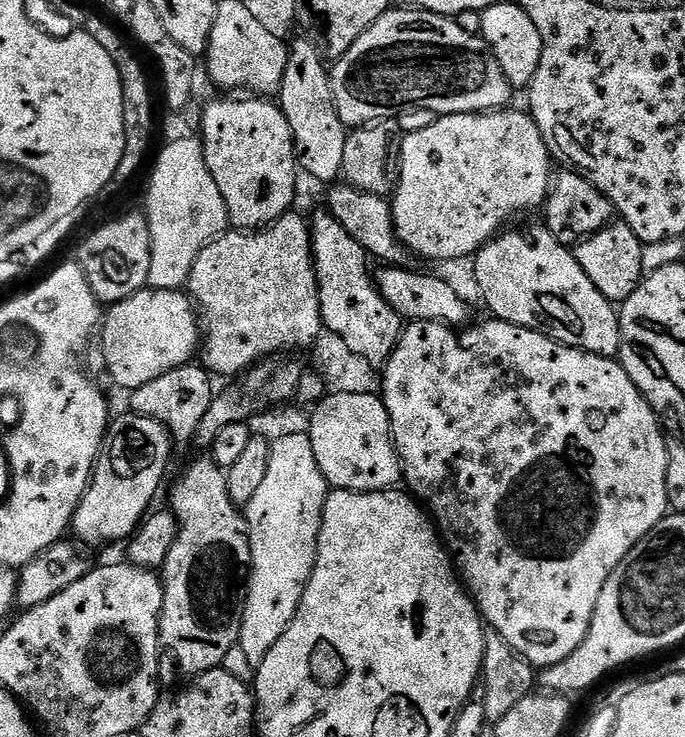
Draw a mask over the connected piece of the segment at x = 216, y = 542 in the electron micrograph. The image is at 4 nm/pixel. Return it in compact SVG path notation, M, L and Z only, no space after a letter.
M210 458L196 460L180 477L176 480L176 485L172 488L172 511L180 522L180 532L176 535L174 546L166 558L162 569L162 583L164 586L164 605L160 615L160 646L165 653L172 655L172 660L181 668L188 672L189 677L199 676L201 672L208 672L212 668L221 667L229 653L230 648L239 645L240 631L242 630L242 618L244 617L244 599L248 596L248 575L252 572L252 555L250 554L250 542L248 541L248 521L245 513L230 498L228 489L228 478L225 469L219 468Z

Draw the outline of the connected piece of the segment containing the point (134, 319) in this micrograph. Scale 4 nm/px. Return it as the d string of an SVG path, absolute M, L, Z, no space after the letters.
M151 286L111 305L102 320L102 336L103 332L104 364L108 367L108 376L118 387L128 388L127 390L146 386L146 382L154 382L154 378L162 378L162 374L181 368L195 357L192 356L195 352L197 355L202 344L202 328L198 323L195 303L183 291L158 290Z

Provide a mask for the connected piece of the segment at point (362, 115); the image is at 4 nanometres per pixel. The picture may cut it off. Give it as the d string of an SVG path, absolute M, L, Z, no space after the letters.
M407 6L389 8L344 56L331 65L332 93L338 118L353 129L375 124L377 120L391 120L414 108L434 110L440 116L507 109L514 89L492 57L492 49L475 31L472 32L467 32L460 22L447 16Z

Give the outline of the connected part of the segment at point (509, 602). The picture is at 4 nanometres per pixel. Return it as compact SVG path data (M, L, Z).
M488 318L485 324L475 324L457 330L438 322L411 321L400 333L400 341L388 363L383 365L382 399L390 414L392 440L400 456L403 483L408 483L407 491L426 505L485 625L502 634L508 645L533 668L543 670L570 658L570 654L582 646L594 618L594 606L598 606L598 594L602 594L602 586L606 586L606 578L610 578L618 562L622 562L622 558L626 558L626 554L630 554L630 550L634 550L634 546L638 546L638 542L669 515L666 494L669 441L664 440L664 432L660 429L661 417L648 405L638 386L634 386L619 359L571 348L505 320Z

